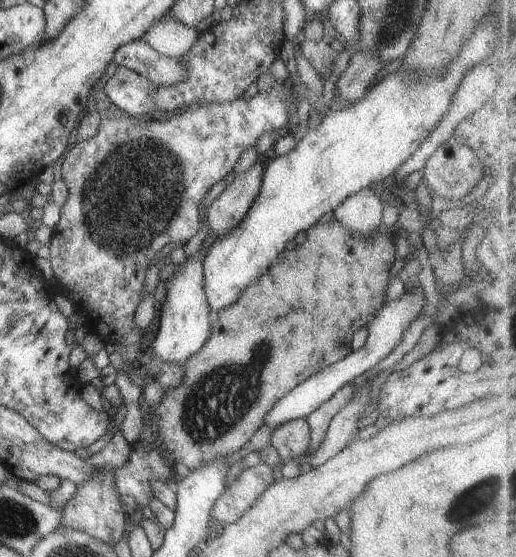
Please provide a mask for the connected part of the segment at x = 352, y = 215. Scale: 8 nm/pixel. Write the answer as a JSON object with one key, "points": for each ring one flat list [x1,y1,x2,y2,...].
{"points":[[371,188,360,189,334,209,334,216,349,231,371,236,382,230,383,204]]}

